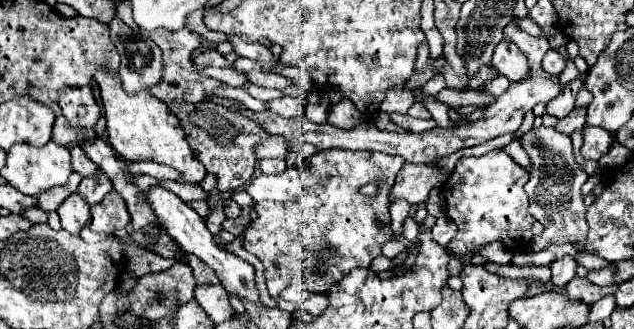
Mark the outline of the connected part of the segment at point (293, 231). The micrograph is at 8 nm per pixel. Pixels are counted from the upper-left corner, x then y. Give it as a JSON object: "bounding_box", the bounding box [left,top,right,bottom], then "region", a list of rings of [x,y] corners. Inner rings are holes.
{"bounding_box":[244,149,404,293],"region":[[[324,149],[308,159],[308,166],[298,169],[302,187],[296,199],[287,203],[258,203],[258,219],[250,223],[244,233],[244,249],[256,255],[264,263],[264,275],[268,281],[278,281],[278,285],[302,283],[306,291],[328,293],[342,277],[348,275],[354,267],[370,267],[372,259],[380,255],[384,241],[392,239],[388,227],[388,191],[394,185],[396,173],[404,165],[404,159],[398,155],[386,155],[376,151],[338,151]],[[366,183],[378,183],[378,193],[368,197],[362,195],[360,187]],[[378,221],[384,221],[386,227],[378,227]]]}

